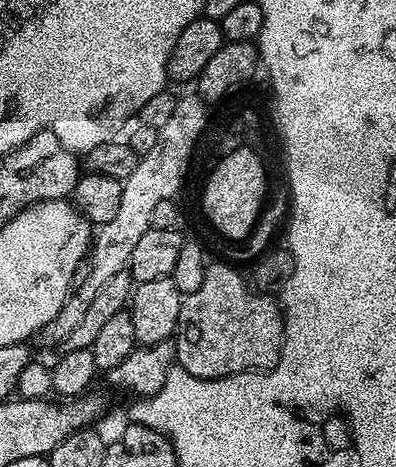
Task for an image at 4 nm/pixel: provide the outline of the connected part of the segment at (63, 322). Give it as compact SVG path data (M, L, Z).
M199 95L184 98L181 96L177 100L174 115L170 115L168 122L157 131L158 141L155 146L137 160L134 171L124 180L122 203L118 212L114 214L114 219L95 230L90 246L90 260L87 262L88 274L79 278L78 284L69 292L58 315L54 315L54 319L50 319L50 323L46 323L46 327L40 329L38 341L42 344L63 346L64 341L70 339L71 333L78 328L81 319L90 308L90 303L94 303L98 291L102 291L102 286L110 283L114 275L127 270L128 260L138 239L142 239L142 235L146 235L146 231L151 228L149 214L152 213L152 205L156 205L156 201L176 189L177 182L180 182L181 170L186 170L184 163L187 161L193 138L202 135L209 128L210 110L207 108L209 109L209 106Z

